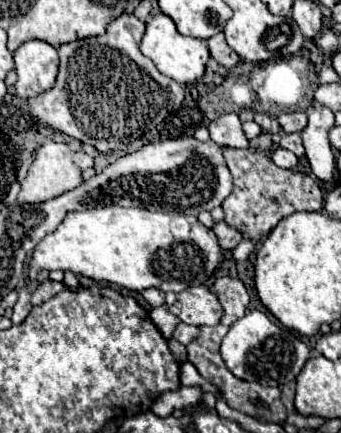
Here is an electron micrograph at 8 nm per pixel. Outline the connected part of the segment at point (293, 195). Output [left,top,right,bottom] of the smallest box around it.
[222,132,322,242]

